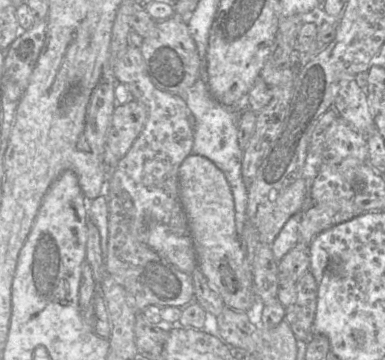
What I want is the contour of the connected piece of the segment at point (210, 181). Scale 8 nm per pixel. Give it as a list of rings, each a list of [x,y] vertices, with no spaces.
[[[190,154],[178,170],[180,200],[186,213],[197,257],[197,267],[208,282],[219,292],[226,306],[247,312],[254,304],[253,273],[245,260],[241,242],[236,232],[235,203],[231,187],[224,173],[208,158]]]

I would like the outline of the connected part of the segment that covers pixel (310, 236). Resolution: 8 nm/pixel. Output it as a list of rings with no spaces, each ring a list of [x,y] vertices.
[[[335,200],[314,204],[303,212],[298,227],[299,242],[310,245],[321,232],[350,220],[362,212],[348,200]]]

